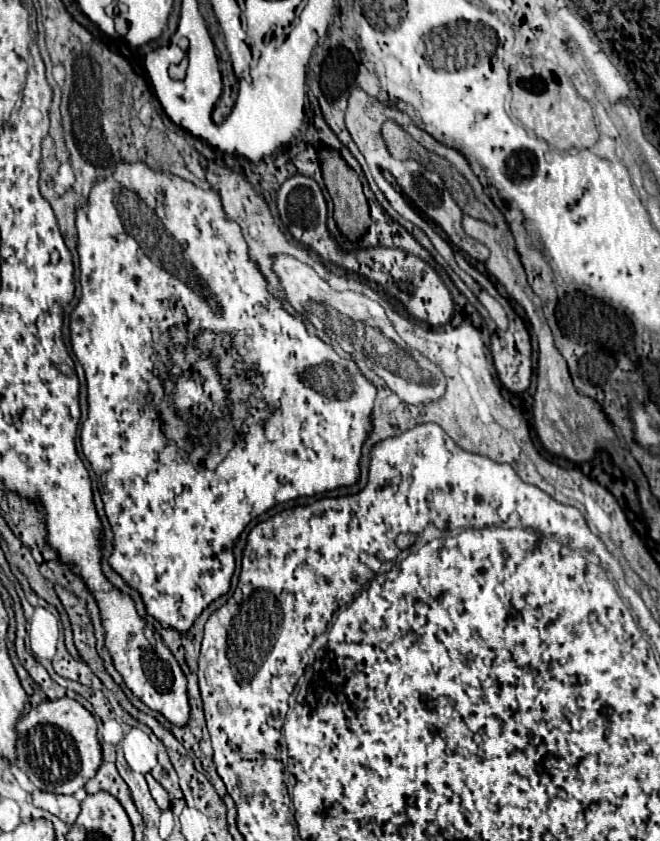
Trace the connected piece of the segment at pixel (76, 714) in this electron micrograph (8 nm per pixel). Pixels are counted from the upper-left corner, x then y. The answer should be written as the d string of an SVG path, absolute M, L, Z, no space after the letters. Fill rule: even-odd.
M69 697L43 701L17 721L17 759L15 765L29 777L29 781L45 791L59 795L73 795L81 789L101 765L101 745L97 741L95 717Z

